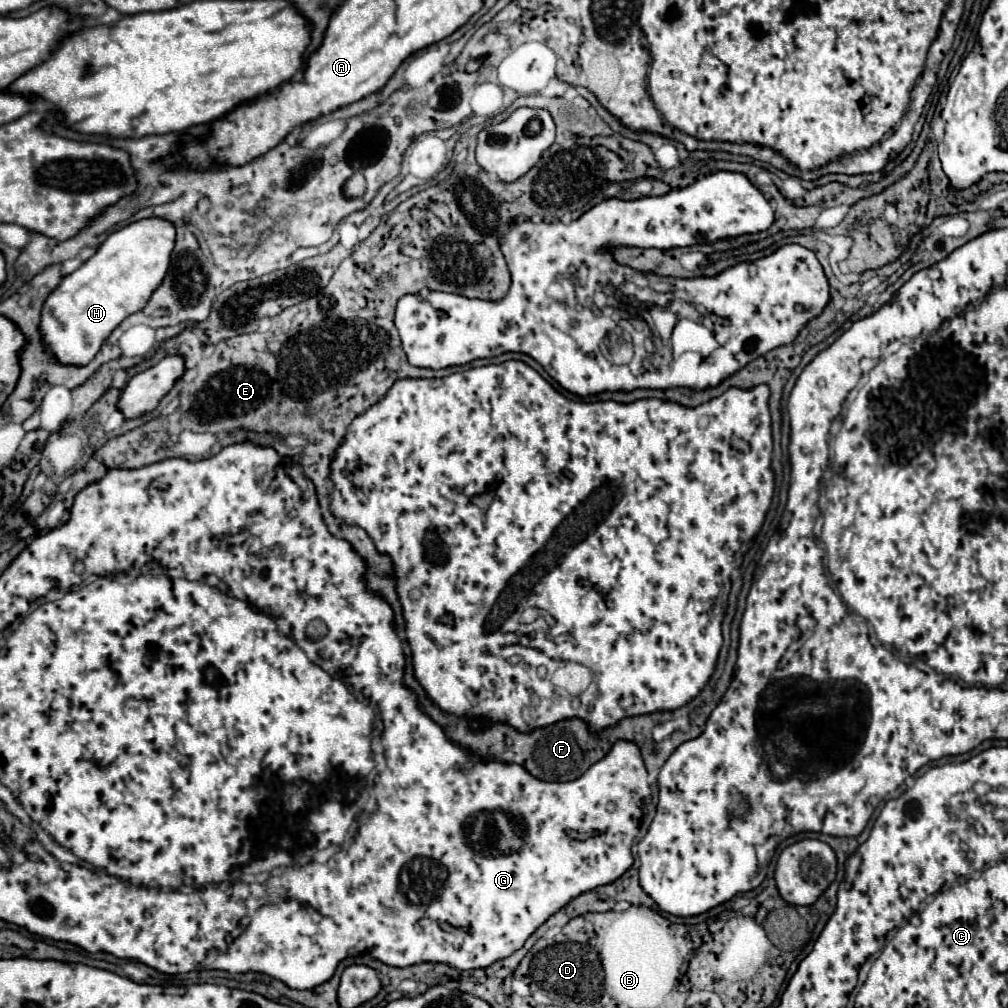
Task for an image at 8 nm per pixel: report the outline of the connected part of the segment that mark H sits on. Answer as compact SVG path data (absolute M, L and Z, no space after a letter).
M142 219L114 231L72 275L64 277L42 307L42 341L60 365L88 365L102 341L132 313L140 311L162 283L176 231L164 219Z

